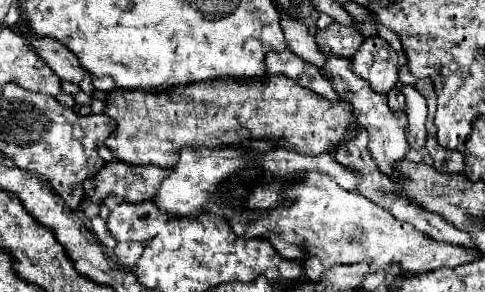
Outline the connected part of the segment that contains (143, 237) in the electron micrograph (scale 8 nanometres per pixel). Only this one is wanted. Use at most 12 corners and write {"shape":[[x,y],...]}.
{"shape":[[151,200],[117,204],[107,232],[147,244],[175,218]]}

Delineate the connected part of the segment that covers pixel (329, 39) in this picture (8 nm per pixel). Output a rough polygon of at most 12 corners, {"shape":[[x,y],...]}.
{"shape":[[351,26],[319,30],[319,50],[351,58],[365,40]]}

